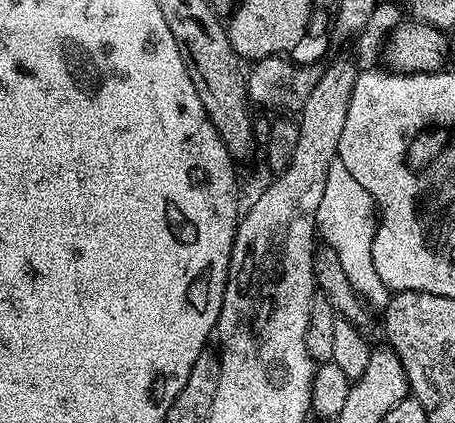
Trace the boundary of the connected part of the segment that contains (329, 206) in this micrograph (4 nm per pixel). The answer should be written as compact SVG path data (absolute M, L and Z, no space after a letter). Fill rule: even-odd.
M334 159L328 169L324 194L317 210L315 228L325 244L334 248L340 258L340 265L347 274L348 281L373 310L385 310L390 301L391 291L380 279L371 255L371 243L377 231L378 207L374 198L356 177L344 166L344 161Z

